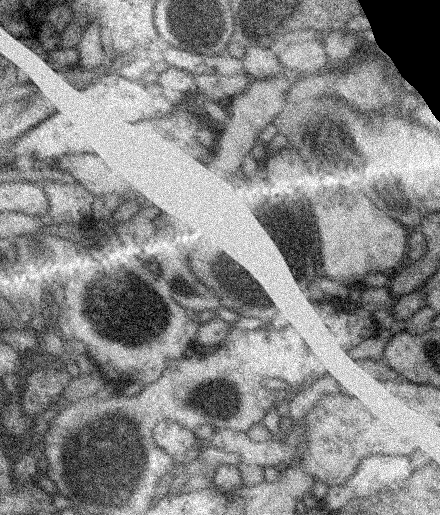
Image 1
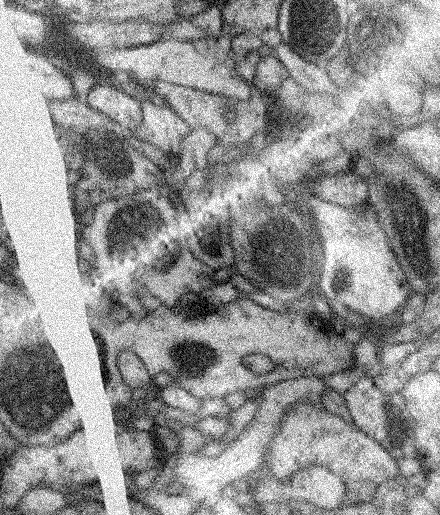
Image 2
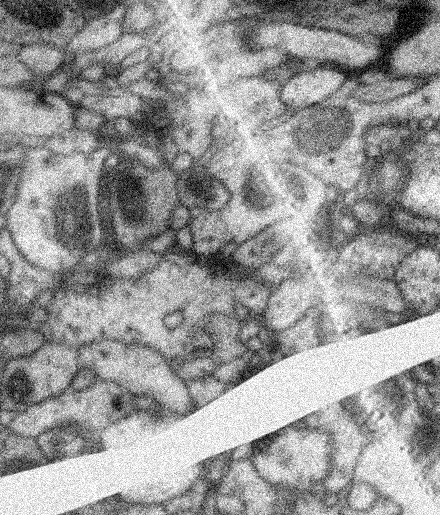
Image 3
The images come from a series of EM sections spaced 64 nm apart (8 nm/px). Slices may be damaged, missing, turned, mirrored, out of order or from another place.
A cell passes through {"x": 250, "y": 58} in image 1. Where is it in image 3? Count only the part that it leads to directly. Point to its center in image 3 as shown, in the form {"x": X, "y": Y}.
{"x": 45, "y": 62}

